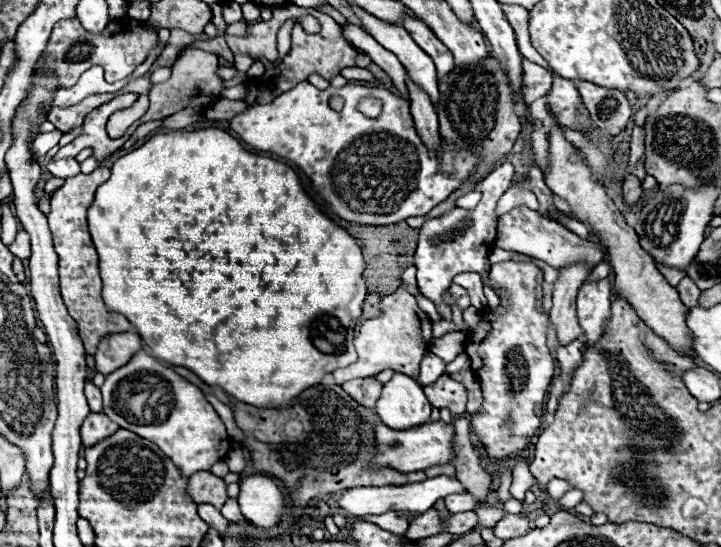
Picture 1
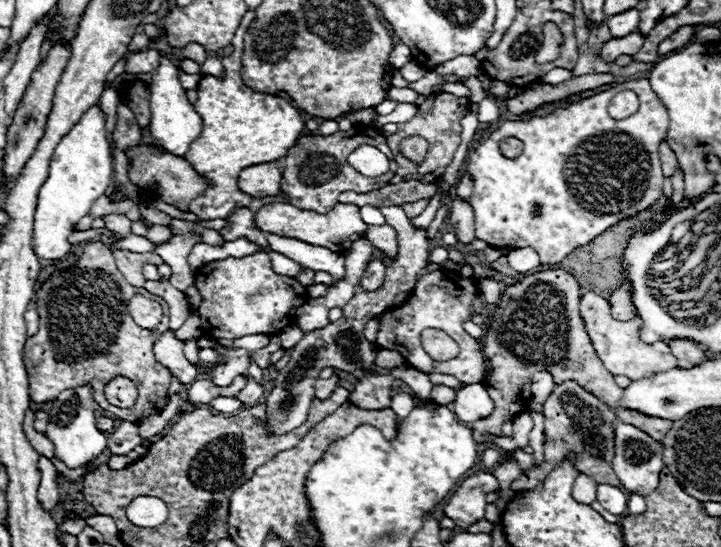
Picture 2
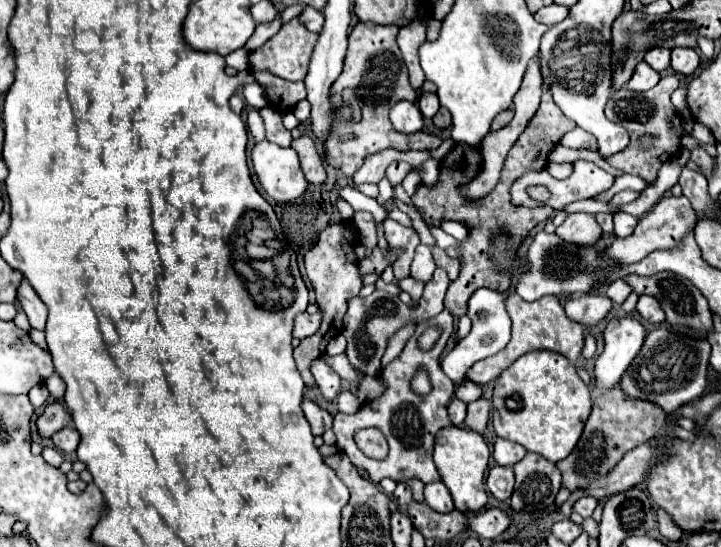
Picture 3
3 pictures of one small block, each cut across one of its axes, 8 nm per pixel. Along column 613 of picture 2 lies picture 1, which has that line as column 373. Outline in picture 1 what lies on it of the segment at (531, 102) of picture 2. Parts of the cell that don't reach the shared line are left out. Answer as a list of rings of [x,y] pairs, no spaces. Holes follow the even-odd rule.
[[[356,66],[346,68],[346,70],[342,70],[340,74],[342,74],[344,78],[348,78],[348,80],[364,80],[364,82],[372,82],[372,80],[374,80],[372,72],[368,72],[366,68],[356,68]]]

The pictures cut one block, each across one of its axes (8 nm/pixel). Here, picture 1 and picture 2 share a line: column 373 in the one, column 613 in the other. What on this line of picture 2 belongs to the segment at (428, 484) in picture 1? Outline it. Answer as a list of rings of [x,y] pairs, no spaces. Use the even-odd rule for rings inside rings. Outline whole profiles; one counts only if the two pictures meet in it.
[[[598,484],[596,488],[596,500],[612,514],[620,516],[626,512],[626,502],[628,502],[628,496],[616,488],[616,486],[610,486],[610,484]]]

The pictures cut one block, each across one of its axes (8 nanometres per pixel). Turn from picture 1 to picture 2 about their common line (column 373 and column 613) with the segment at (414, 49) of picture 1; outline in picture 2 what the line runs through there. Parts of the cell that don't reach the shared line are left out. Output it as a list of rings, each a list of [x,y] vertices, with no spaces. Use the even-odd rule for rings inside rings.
[[[630,8],[626,12],[610,16],[608,18],[608,26],[610,26],[612,36],[626,36],[628,32],[638,28],[638,20],[640,20],[640,10],[638,8]]]

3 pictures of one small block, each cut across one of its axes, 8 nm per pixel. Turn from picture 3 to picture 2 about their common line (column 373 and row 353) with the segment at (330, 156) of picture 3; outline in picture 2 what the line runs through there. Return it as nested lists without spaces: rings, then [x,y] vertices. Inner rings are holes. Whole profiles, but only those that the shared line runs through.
[[[90,242],[76,256],[76,262],[68,270],[54,270],[48,280],[38,284],[34,304],[40,316],[40,328],[24,344],[24,364],[28,372],[30,400],[48,402],[56,400],[60,392],[90,384],[94,402],[104,410],[114,412],[122,420],[140,424],[148,416],[162,414],[166,406],[166,394],[170,388],[168,368],[154,358],[154,342],[168,328],[168,316],[164,312],[156,330],[140,328],[128,314],[128,302],[132,294],[146,294],[144,288],[130,286],[114,264],[112,250],[102,242]],[[122,374],[138,386],[138,400],[132,408],[112,406],[104,398],[104,382]]]

